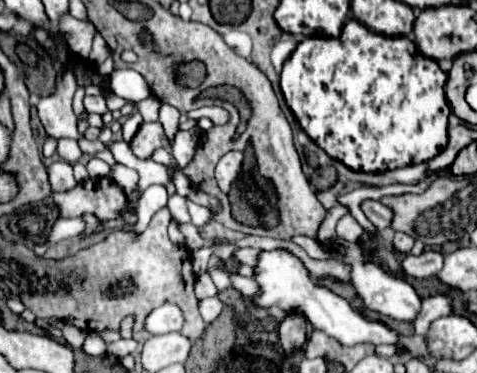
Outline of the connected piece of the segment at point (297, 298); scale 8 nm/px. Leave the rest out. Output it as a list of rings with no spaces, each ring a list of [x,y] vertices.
[[[263,251],[259,255],[259,265],[255,267],[257,275],[255,281],[261,285],[261,295],[255,299],[257,305],[261,307],[271,307],[279,305],[287,313],[299,311],[307,317],[307,321],[315,327],[325,331],[329,337],[335,337],[343,345],[357,345],[357,343],[397,343],[399,335],[385,327],[379,321],[369,321],[361,313],[357,313],[343,297],[331,293],[329,289],[317,287],[309,279],[309,271],[301,265],[301,261],[287,251]]]

